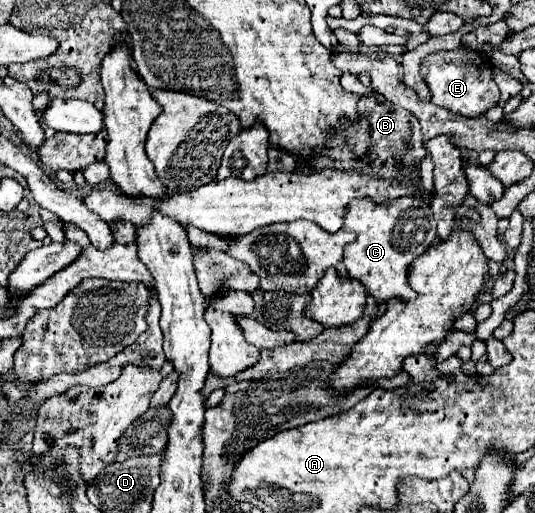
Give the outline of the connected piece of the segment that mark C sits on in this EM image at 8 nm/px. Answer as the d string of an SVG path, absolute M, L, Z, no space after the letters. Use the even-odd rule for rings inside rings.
M402 196L402 200L392 200L390 204L374 204L374 200L352 200L346 206L344 228L356 234L356 240L348 244L344 252L348 274L360 280L378 304L390 298L412 300L416 292L406 282L408 266L428 250L432 238L436 236L430 204L414 196ZM424 218L428 218L428 224Z

